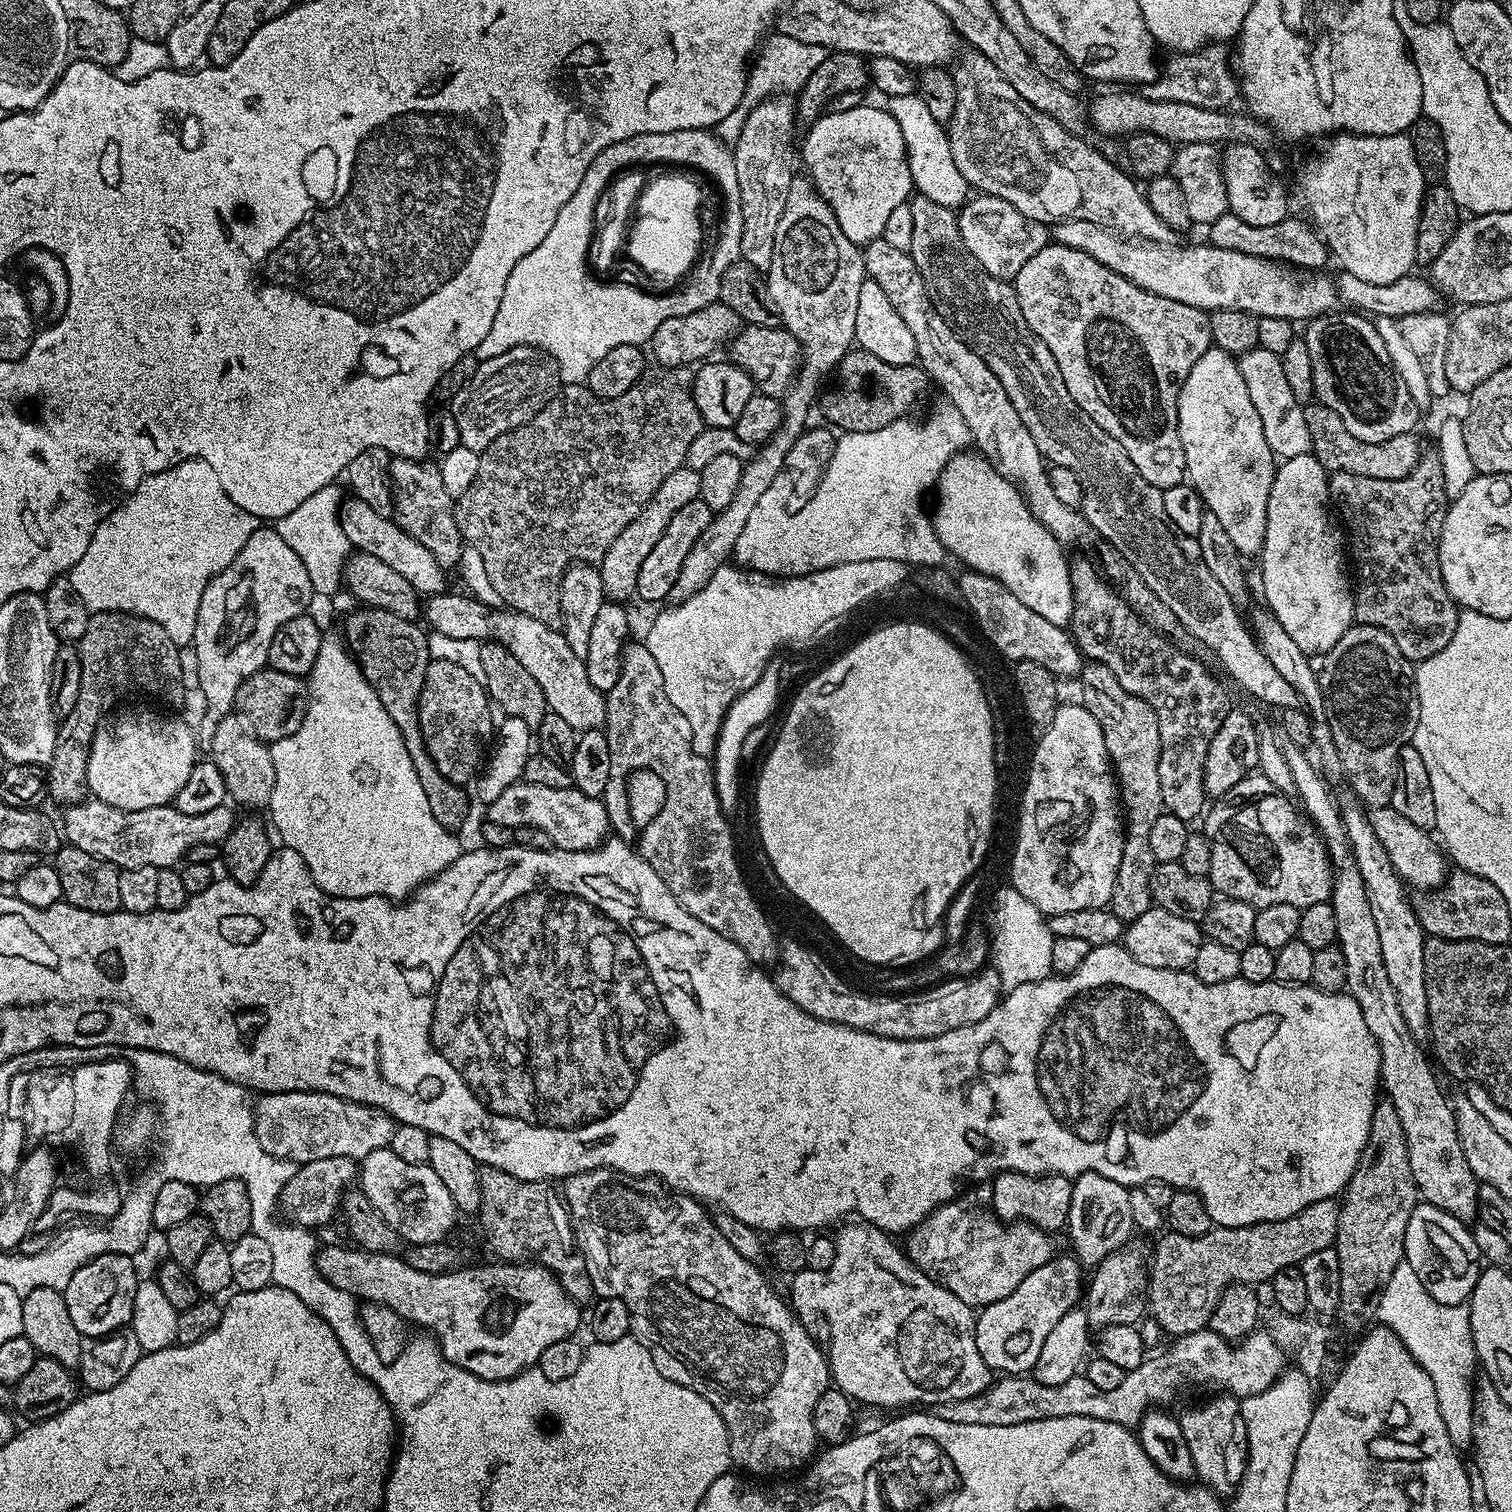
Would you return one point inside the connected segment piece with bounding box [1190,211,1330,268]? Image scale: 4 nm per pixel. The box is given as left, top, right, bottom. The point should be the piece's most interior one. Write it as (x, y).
(1289, 243)

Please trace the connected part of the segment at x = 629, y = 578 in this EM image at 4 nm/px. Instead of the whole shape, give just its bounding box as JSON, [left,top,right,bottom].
[598,466,700,602]

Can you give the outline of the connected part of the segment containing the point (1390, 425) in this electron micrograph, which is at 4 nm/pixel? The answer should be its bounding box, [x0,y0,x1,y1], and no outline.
[1302,310,1417,442]

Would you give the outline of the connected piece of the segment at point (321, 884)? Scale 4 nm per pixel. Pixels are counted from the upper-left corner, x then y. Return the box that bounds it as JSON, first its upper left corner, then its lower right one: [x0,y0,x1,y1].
[267,635,462,902]

